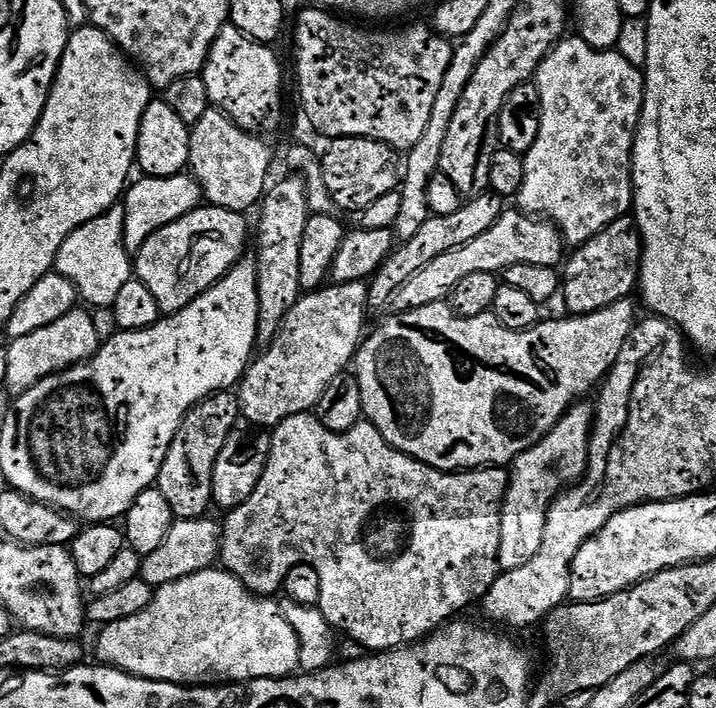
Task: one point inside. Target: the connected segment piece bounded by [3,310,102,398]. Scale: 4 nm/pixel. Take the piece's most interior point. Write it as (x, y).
(72, 340)

